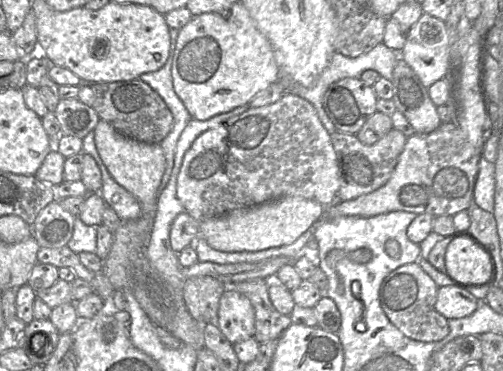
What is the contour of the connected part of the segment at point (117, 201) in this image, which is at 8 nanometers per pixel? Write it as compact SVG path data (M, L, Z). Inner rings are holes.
M103 161L97 163L102 178L99 194L112 207L121 220L133 220L142 215L142 209L135 197L119 185L108 172Z

